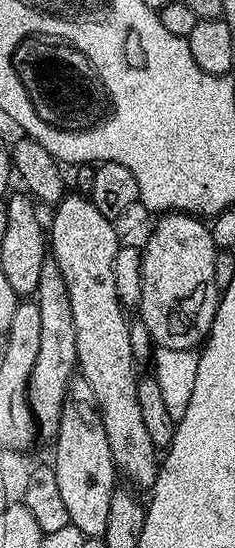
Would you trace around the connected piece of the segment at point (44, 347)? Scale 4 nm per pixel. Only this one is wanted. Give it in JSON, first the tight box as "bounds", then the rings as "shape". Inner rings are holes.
{"bounds":[27,259,78,439],"shape":[[[46,259],[42,263],[34,300],[38,305],[42,335],[39,336],[39,352],[34,362],[33,373],[29,376],[27,399],[39,436],[52,439],[58,431],[64,397],[68,393],[68,384],[72,382],[78,366],[76,364],[74,311],[70,311],[70,291],[66,291],[66,279],[62,279],[62,271],[58,271],[56,262],[51,259]]]}

